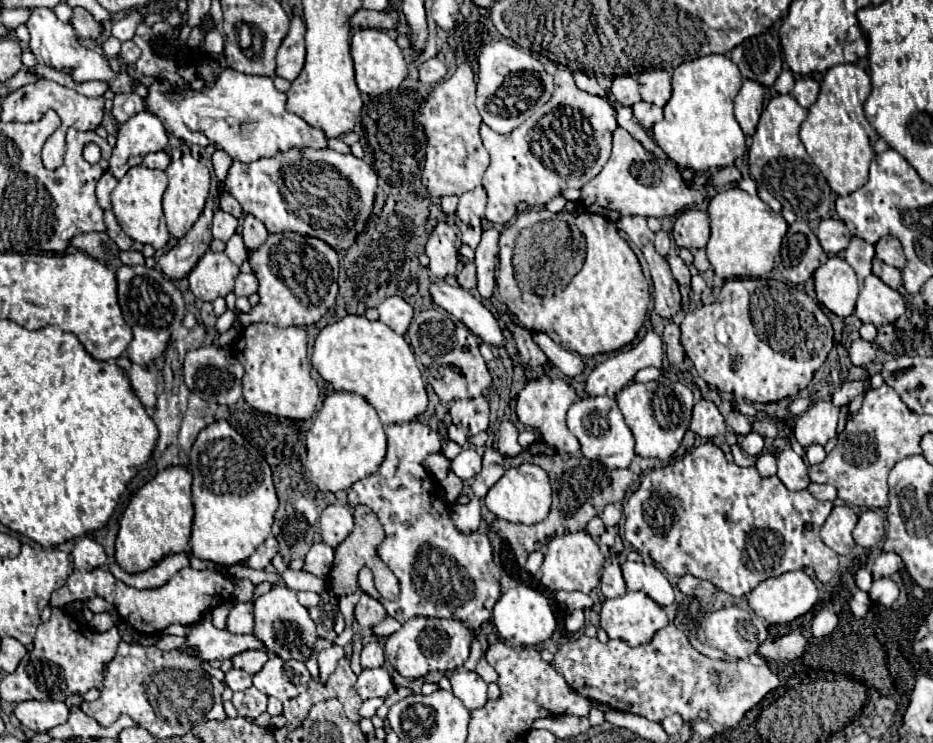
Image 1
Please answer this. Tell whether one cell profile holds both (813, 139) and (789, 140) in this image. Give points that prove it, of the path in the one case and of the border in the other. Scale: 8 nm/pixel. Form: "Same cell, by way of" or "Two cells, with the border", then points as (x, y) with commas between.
Two cells, with the border (808, 109), (808, 117), (801, 125), (799, 135), (802, 139), (803, 147), (806, 147), (814, 164), (818, 166), (824, 178), (828, 181), (834, 198)

